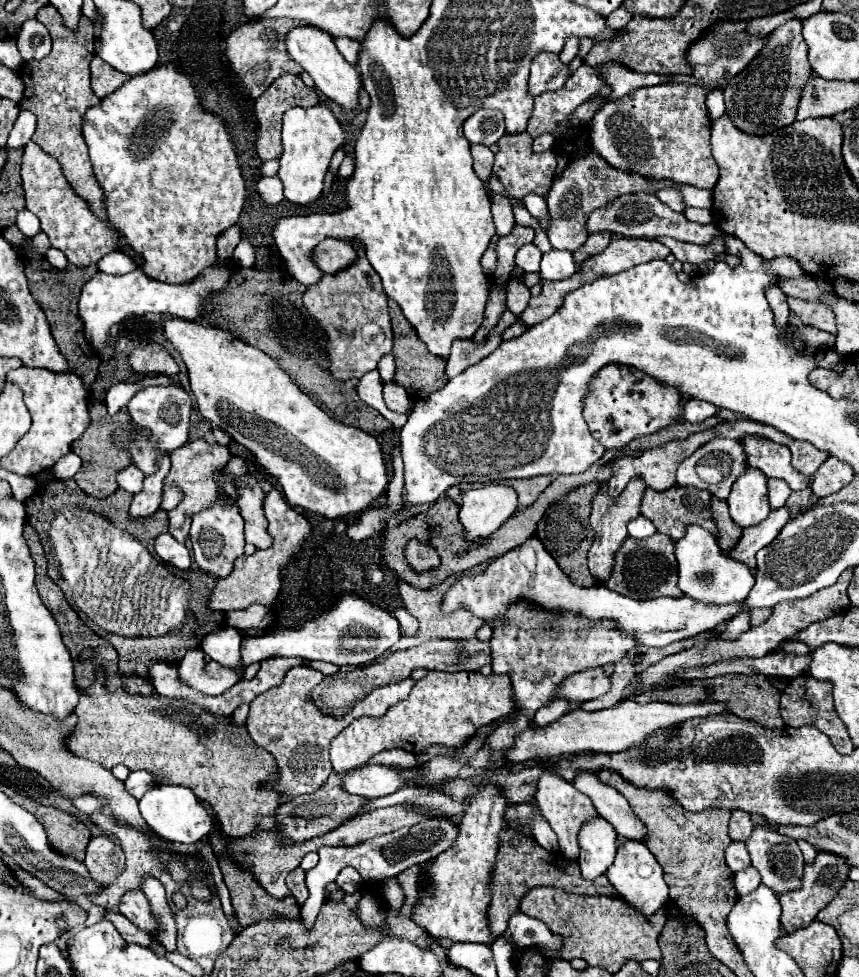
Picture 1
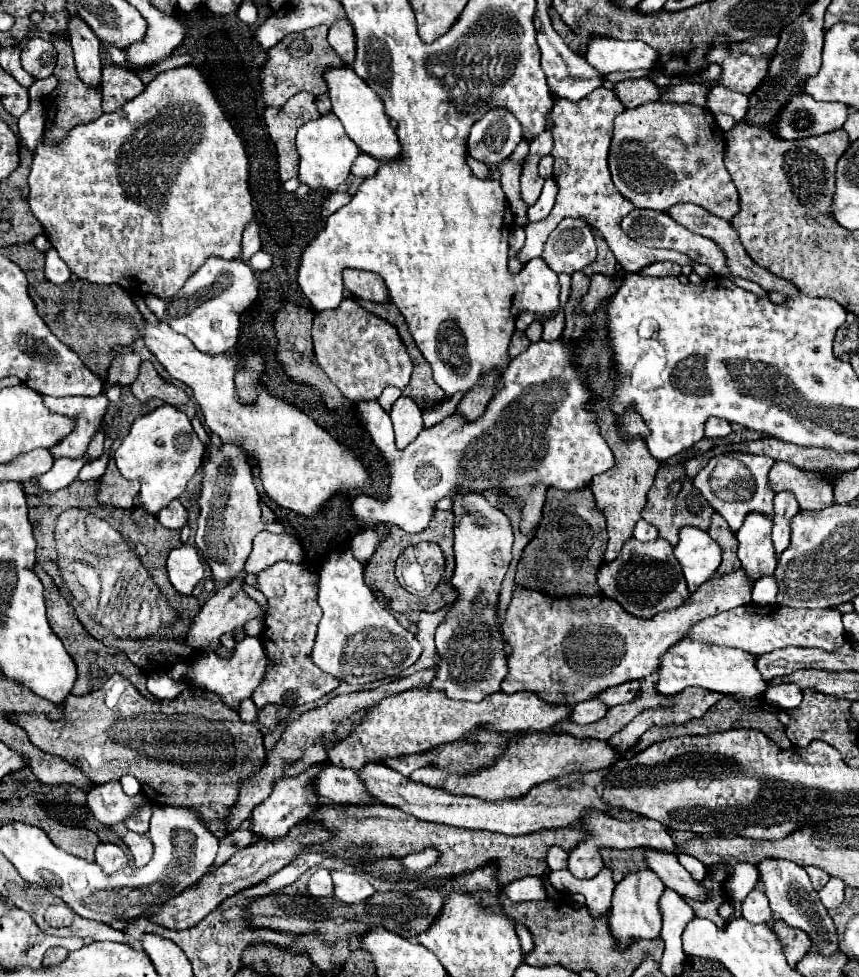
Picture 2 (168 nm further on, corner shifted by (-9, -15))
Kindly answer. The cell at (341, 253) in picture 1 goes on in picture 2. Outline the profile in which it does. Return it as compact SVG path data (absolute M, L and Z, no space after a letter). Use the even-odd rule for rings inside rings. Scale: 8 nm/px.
M345 269L343 283L345 283L345 289L359 299L369 299L377 303L387 301L385 283L377 273L361 271L361 269Z

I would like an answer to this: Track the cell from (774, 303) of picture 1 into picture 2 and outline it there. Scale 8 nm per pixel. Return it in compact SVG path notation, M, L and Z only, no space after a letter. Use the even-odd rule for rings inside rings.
M635 209L631 211L623 221L621 221L621 229L625 235L629 235L631 239L635 239L637 243L645 245L645 247L661 247L661 249L675 249L675 251L681 251L685 253L689 259L697 261L697 263L703 263L703 265L709 265L713 269L715 275L719 277L725 277L729 281L733 281L737 287L743 287L745 291L751 291L755 293L757 297L767 297L767 293L753 281L749 279L739 279L735 275L731 275L729 267L727 267L727 259L725 259L725 253L721 251L721 247L717 243L713 243L711 239L705 239L701 235L695 235L691 233L689 229L681 227L677 221L673 221L667 213L661 213L661 211L651 211L651 209Z

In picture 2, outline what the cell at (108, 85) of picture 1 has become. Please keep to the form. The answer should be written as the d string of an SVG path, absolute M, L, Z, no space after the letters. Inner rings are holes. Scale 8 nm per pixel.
M107 61L103 65L103 75L101 75L101 91L103 91L103 111L111 113L119 109L125 101L133 99L145 89L141 79L125 69L125 67L115 67L115 63Z

